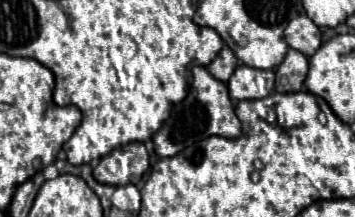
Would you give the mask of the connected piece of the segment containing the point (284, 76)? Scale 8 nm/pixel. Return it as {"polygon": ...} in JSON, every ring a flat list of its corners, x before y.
{"polygon":[[288,50,284,62,274,70,276,92,298,92,308,74,308,58,298,50]]}

